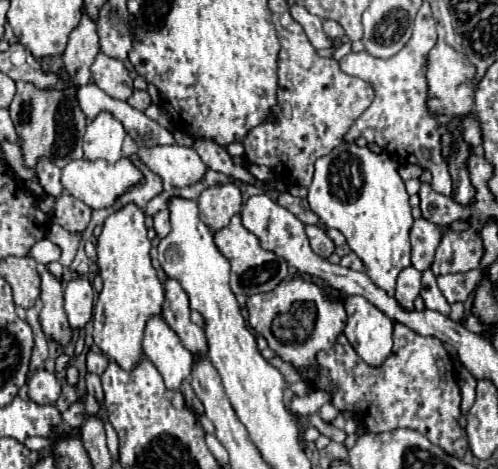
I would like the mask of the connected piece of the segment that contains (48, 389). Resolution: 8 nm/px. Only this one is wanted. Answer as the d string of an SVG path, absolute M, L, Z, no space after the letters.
M38 370L30 380L28 380L28 396L36 404L54 404L60 396L60 382L56 376L48 370Z

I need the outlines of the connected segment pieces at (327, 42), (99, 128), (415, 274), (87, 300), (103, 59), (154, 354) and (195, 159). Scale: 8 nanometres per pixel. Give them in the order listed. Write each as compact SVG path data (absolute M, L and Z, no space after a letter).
M298 4L290 6L290 14L292 14L292 18L304 28L308 40L312 42L312 46L314 46L316 50L318 50L318 48L330 48L330 46L332 46L332 40L324 34L324 30L322 30L322 20L320 20L318 16L310 14L304 6L298 6Z
M108 112L98 114L84 134L84 158L118 162L122 156L122 140L126 136L124 126Z
M408 266L408 268L404 268L398 274L398 280L396 280L396 300L406 310L414 308L412 302L420 294L420 278L422 278L422 274L414 266Z
M88 278L70 280L64 288L64 310L70 328L82 330L92 320L92 306L94 306L94 290Z
M98 54L92 64L92 80L98 88L102 88L108 96L128 100L134 92L132 78L124 64L106 54Z
M150 318L146 324L144 356L162 374L168 390L180 390L194 364L192 354L182 346L176 332L162 318Z
M154 146L138 148L138 156L144 164L162 178L166 186L186 188L200 182L208 166L200 160L194 148L188 146Z

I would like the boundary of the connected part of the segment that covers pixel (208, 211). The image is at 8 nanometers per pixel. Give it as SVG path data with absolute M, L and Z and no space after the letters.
M234 184L214 186L200 194L198 198L200 218L210 228L210 232L218 232L228 226L230 218L240 212L242 196Z

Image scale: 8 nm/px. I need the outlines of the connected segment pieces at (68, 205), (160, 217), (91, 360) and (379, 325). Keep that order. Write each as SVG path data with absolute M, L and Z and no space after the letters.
M62 194L56 198L52 220L70 232L82 232L90 222L90 214L92 208L88 208L84 202L72 198L70 194Z
M160 210L158 214L154 214L154 230L158 238L164 238L170 232L170 212L168 210Z
M92 350L86 354L86 368L88 368L88 372L100 376L106 370L106 366L108 366L108 358L104 354L94 354Z
M346 296L344 306L348 314L344 334L352 348L366 364L380 366L392 352L394 322L360 296Z

